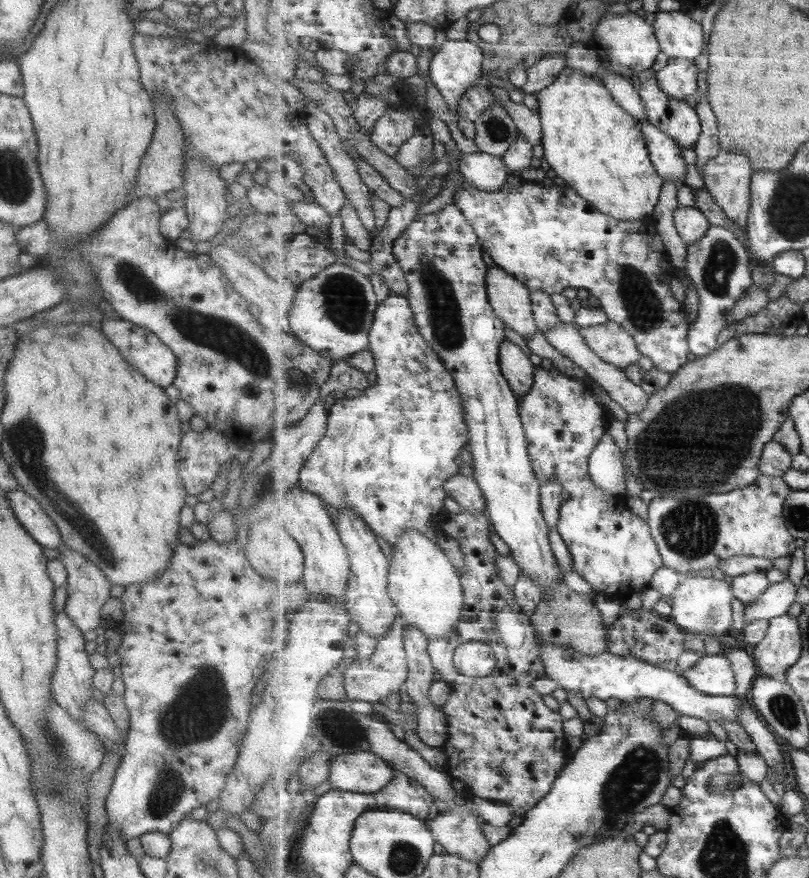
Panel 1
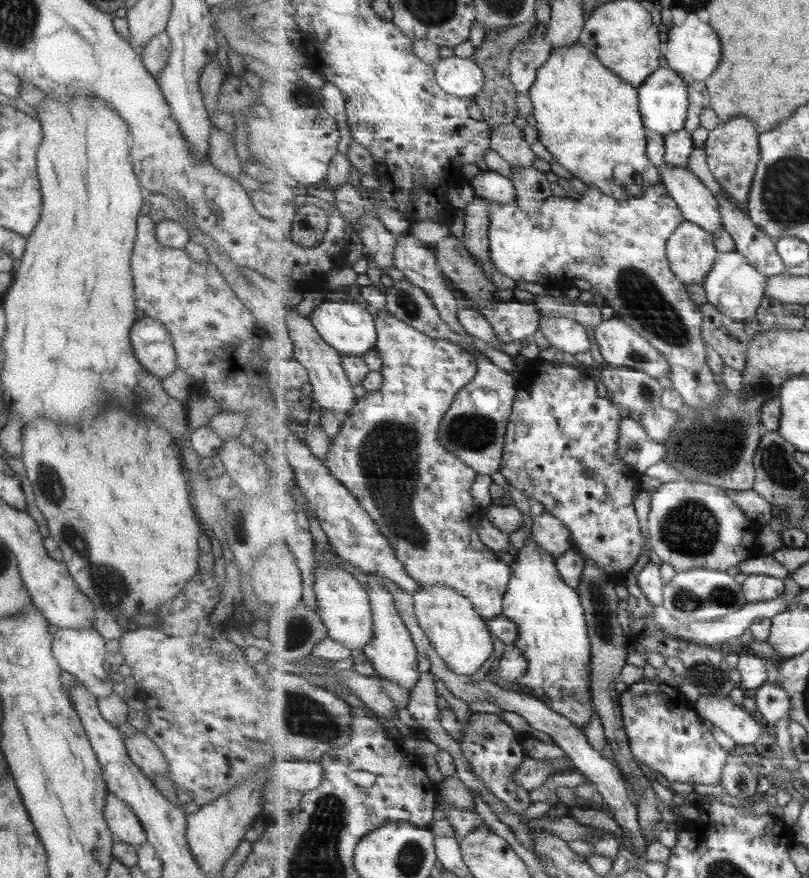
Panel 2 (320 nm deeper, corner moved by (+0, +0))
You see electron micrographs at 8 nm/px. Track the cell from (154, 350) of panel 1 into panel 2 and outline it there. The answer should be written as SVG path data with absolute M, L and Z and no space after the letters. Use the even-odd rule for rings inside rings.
M151 317L136 320L129 334L131 348L139 364L158 379L169 376L176 368L176 354L165 326Z

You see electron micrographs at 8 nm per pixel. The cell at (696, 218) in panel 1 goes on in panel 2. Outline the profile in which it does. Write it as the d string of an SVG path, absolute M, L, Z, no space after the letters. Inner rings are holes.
M687 219L668 242L671 269L687 285L705 283L707 275L715 267L718 253L714 236Z

